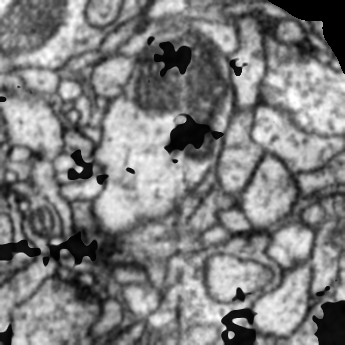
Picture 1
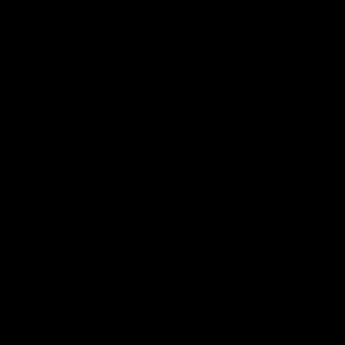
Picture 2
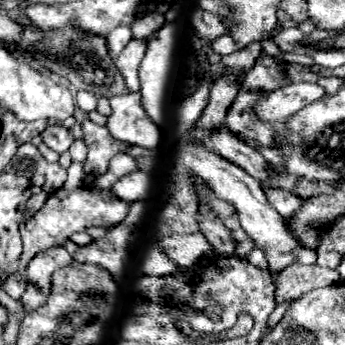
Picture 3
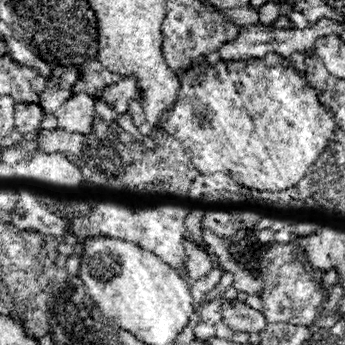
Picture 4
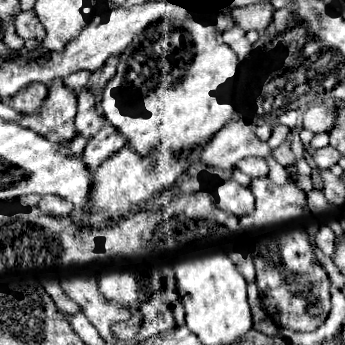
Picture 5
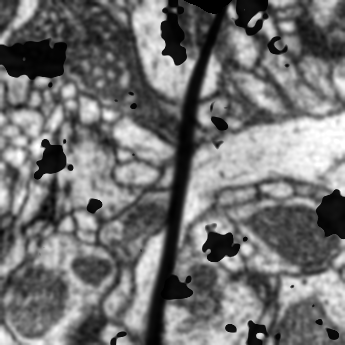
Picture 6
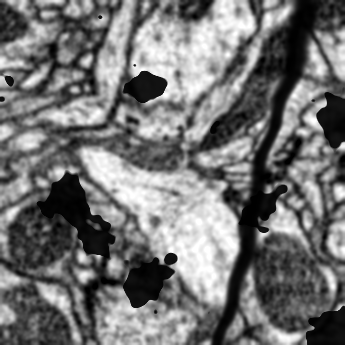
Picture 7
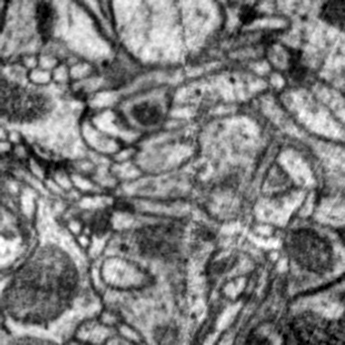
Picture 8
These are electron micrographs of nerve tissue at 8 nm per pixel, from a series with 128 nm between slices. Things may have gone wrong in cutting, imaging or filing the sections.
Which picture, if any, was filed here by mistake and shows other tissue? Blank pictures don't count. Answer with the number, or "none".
4

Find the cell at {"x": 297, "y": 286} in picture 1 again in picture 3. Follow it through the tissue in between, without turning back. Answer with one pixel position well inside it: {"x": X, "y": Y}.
{"x": 270, "y": 233}

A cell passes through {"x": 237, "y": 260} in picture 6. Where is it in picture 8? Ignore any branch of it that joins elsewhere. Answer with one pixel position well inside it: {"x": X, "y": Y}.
{"x": 234, "y": 289}

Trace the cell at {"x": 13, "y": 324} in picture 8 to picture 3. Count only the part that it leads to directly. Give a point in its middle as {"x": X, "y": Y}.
{"x": 56, "y": 341}

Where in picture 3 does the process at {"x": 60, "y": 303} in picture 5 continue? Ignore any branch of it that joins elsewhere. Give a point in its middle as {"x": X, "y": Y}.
{"x": 297, "y": 280}

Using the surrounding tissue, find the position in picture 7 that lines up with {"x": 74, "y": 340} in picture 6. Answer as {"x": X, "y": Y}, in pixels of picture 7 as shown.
{"x": 261, "y": 339}

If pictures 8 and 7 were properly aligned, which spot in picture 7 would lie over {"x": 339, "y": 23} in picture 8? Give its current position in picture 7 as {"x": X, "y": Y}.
{"x": 28, "y": 36}

